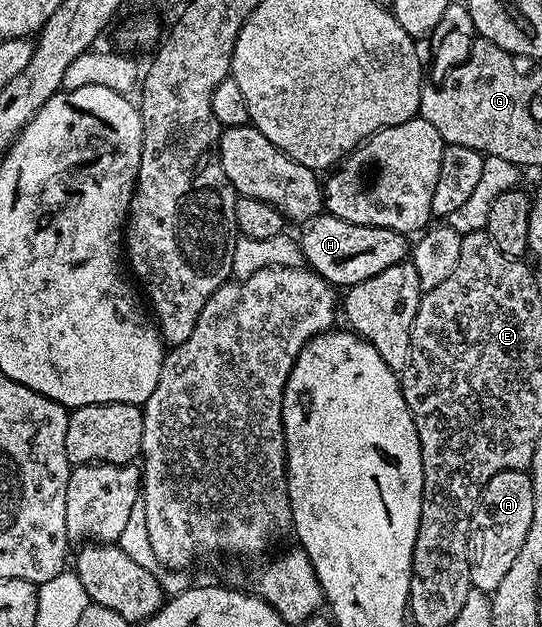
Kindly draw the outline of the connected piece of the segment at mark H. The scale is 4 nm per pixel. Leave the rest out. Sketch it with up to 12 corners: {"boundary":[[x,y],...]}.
{"boundary":[[322,213],[301,258],[337,289],[406,262],[406,236]]}

